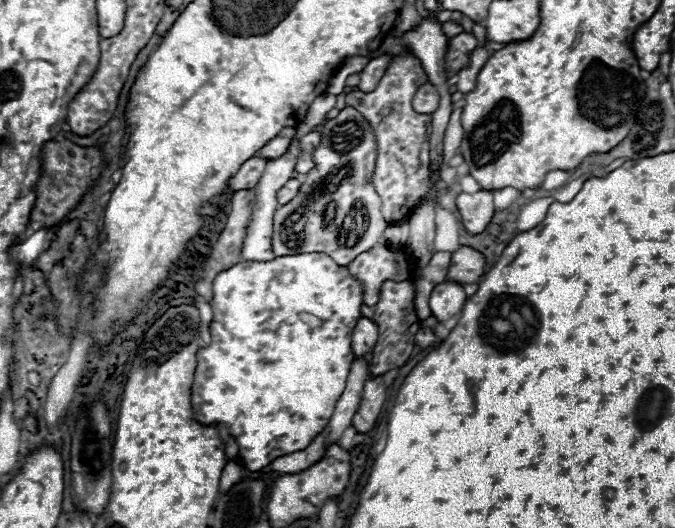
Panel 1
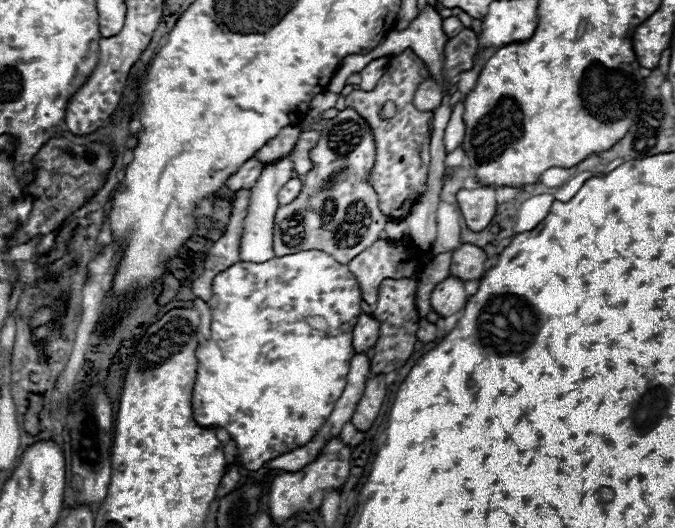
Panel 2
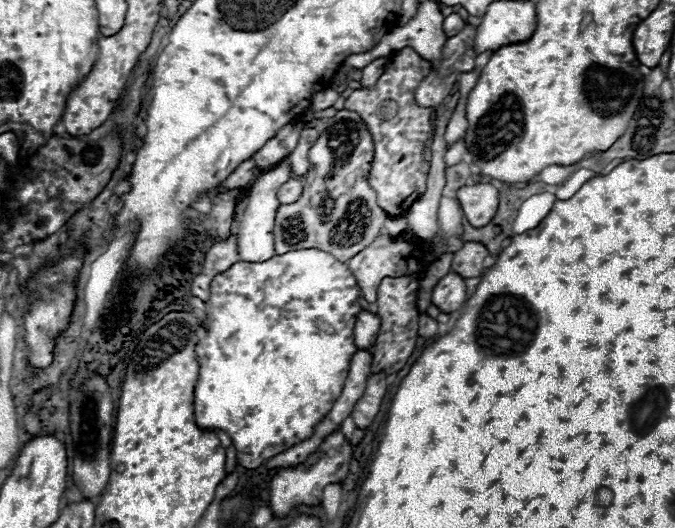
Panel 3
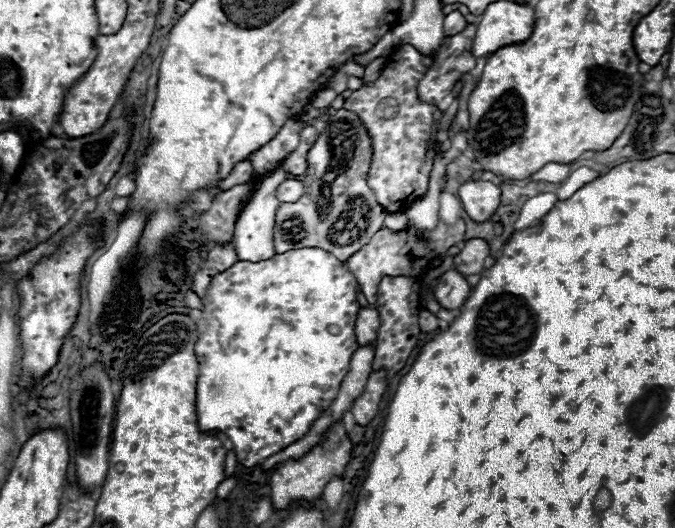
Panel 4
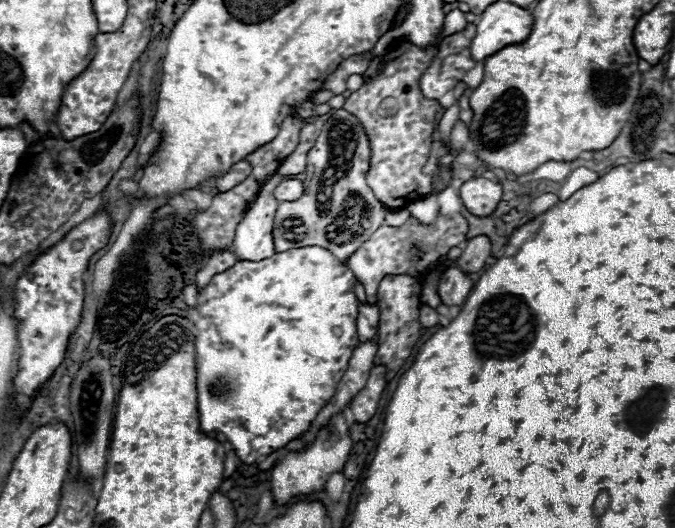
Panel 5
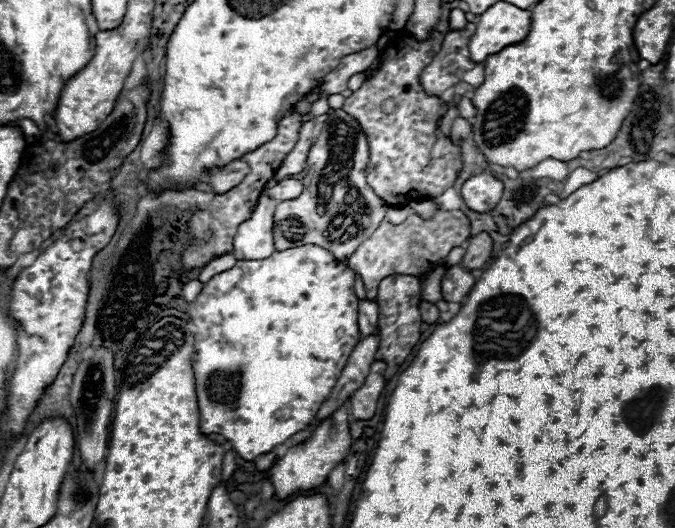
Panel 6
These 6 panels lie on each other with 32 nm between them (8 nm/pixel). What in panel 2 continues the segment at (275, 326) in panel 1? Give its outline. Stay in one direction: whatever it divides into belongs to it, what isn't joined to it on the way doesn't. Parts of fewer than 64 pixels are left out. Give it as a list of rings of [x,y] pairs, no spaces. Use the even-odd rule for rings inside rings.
[[[312,250],[312,252],[296,252],[296,254],[286,254],[286,256],[274,256],[272,260],[266,260],[266,262],[236,262],[232,268],[220,272],[212,282],[212,298],[208,302],[208,306],[212,310],[212,334],[210,334],[210,340],[206,344],[198,346],[198,350],[196,350],[198,370],[196,370],[194,390],[192,390],[194,420],[200,426],[226,428],[238,446],[238,462],[248,470],[258,470],[266,462],[274,460],[276,456],[308,444],[312,440],[312,436],[322,428],[322,424],[328,420],[328,416],[332,414],[332,408],[334,408],[336,400],[340,398],[340,394],[346,386],[346,376],[350,370],[352,356],[354,356],[352,330],[356,326],[358,316],[362,314],[360,302],[362,302],[362,290],[360,290],[360,284],[356,282],[356,278],[350,274],[348,266],[338,264],[326,252]]]

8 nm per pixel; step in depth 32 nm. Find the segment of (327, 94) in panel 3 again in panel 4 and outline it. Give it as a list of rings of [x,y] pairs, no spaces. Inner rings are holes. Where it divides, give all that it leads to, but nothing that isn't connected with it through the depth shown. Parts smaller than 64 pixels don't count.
[[[324,88],[324,90],[320,90],[320,92],[316,92],[316,94],[312,96],[312,106],[314,106],[314,108],[328,108],[336,96],[338,96],[338,94],[336,94],[334,90]]]

